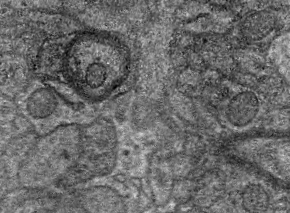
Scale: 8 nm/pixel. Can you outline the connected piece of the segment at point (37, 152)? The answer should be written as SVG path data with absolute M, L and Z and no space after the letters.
M62 125L51 133L37 138L34 147L22 162L18 172L20 186L28 189L43 189L58 183L76 163L81 154L80 127Z

